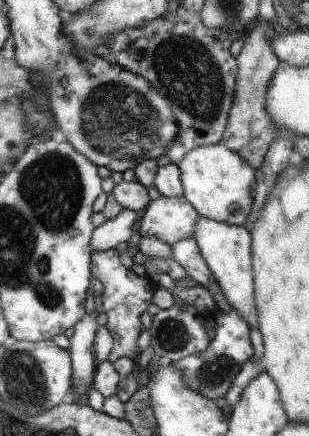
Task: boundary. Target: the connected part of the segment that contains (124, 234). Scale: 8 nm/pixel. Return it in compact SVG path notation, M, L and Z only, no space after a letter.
M123 209L114 219L110 219L92 233L92 249L102 252L122 243L129 243L134 230L138 227L141 212Z

